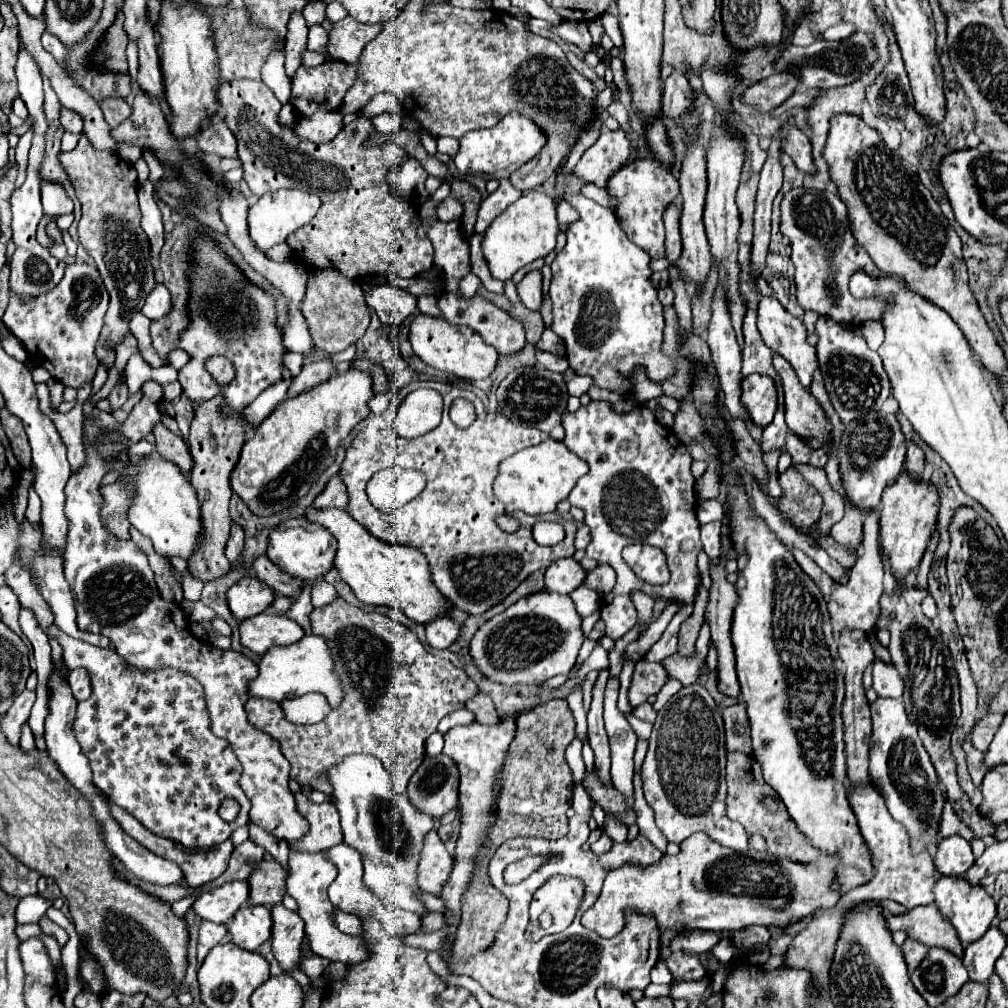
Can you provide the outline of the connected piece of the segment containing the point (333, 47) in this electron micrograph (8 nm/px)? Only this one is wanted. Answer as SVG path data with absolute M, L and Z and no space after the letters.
M345 17L337 23L333 23L329 31L329 41L327 41L327 53L335 61L347 61L353 63L361 55L361 49L377 37L381 31L381 25L361 25L353 17Z

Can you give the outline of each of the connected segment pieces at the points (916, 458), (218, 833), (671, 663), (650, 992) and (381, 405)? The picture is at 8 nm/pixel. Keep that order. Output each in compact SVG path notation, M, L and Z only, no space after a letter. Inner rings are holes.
M911 443L906 452L904 466L907 467L907 471L909 471L913 477L921 477L925 467L925 453L923 449Z
M15 555L15 561L11 563L11 567L5 571L5 583L13 589L13 593L19 597L21 605L29 605L29 609L33 609L37 613L37 621L41 621L41 627L43 631L49 635L53 633L53 637L59 639L61 647L63 647L63 660L69 669L77 669L77 667L83 667L87 673L89 673L89 679L91 679L91 697L81 701L77 705L77 717L75 717L75 723L73 723L73 731L75 731L75 737L81 745L81 751L85 753L85 757L89 759L89 765L91 765L91 771L93 771L93 783L103 791L103 793L109 793L109 797L113 797L113 803L127 809L141 825L145 825L151 833L159 835L159 837L167 837L175 843L181 843L183 847L187 849L205 849L205 847L215 847L219 843L223 843L225 839L231 837L231 833L237 829L237 827L243 827L249 823L249 809L251 809L251 803L249 799L245 797L241 785L239 785L239 777L241 777L241 763L239 759L235 757L233 753L233 747L229 745L229 741L217 737L213 731L211 731L211 719L209 719L209 711L207 711L207 705L205 705L205 693L203 693L203 687L201 683L185 673L185 671L177 671L177 669L171 669L171 667L157 667L157 669L137 669L133 667L131 663L127 663L115 649L99 649L99 647L93 647L89 643L83 643L83 641L77 641L69 635L63 635L55 625L53 625L53 613L49 609L49 605L45 605L45 599L41 597L41 593L31 585L29 581L29 573L23 569L23 565L17 561L17 555ZM225 797L233 797L239 801L241 805L241 811L239 811L239 817L233 821L233 823L225 823L219 815L217 815L217 809L221 805L221 801Z
M703 623L700 629L699 637L695 643L696 650L692 656L683 657L683 655L671 655L663 659L663 667L667 669L669 677L679 679L685 687L693 685L699 675L699 667L703 665L708 653L708 643L710 640L710 629L707 623Z
M647 985L643 995L649 997L649 999L659 999L659 997L665 997L669 993L669 985Z
M385 393L385 395L377 395L377 397L373 397L373 399L369 401L369 409L371 409L371 413L379 415L381 411L385 411L391 399L393 399L393 393Z

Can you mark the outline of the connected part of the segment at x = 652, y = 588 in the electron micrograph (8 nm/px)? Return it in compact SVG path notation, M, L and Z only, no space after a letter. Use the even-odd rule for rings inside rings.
M591 401L587 407L581 407L577 413L563 413L563 427L565 427L565 439L569 451L579 455L589 463L589 473L581 477L575 485L575 489L569 495L571 505L581 507L585 511L585 523L591 529L591 543L587 547L587 557L597 559L599 563L609 563L617 571L617 581L613 591L605 595L603 607L601 607L601 619L605 621L605 635L613 641L621 639L627 631L631 631L637 623L637 611L631 601L631 589L641 589L651 597L659 599L671 599L681 601L683 605L689 605L695 601L697 593L697 553L701 551L699 541L699 519L695 515L695 491L693 491L693 475L691 475L691 463L693 457L687 451L681 441L671 433L671 429L663 427L655 415L645 407L637 407L631 413L617 415L609 403L605 401ZM631 543L647 543L659 547L667 557L667 567L671 571L671 579L665 585L649 585L641 581L623 561L621 551L625 545Z

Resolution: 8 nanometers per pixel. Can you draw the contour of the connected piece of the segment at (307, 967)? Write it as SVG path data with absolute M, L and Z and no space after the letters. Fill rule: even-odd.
M311 955L311 957L307 957L307 959L303 961L303 971L307 973L307 977L309 977L309 979L315 979L315 977L323 975L323 971L327 969L327 965L329 965L329 963L331 963L331 961L329 961L329 959L325 959L325 957Z

